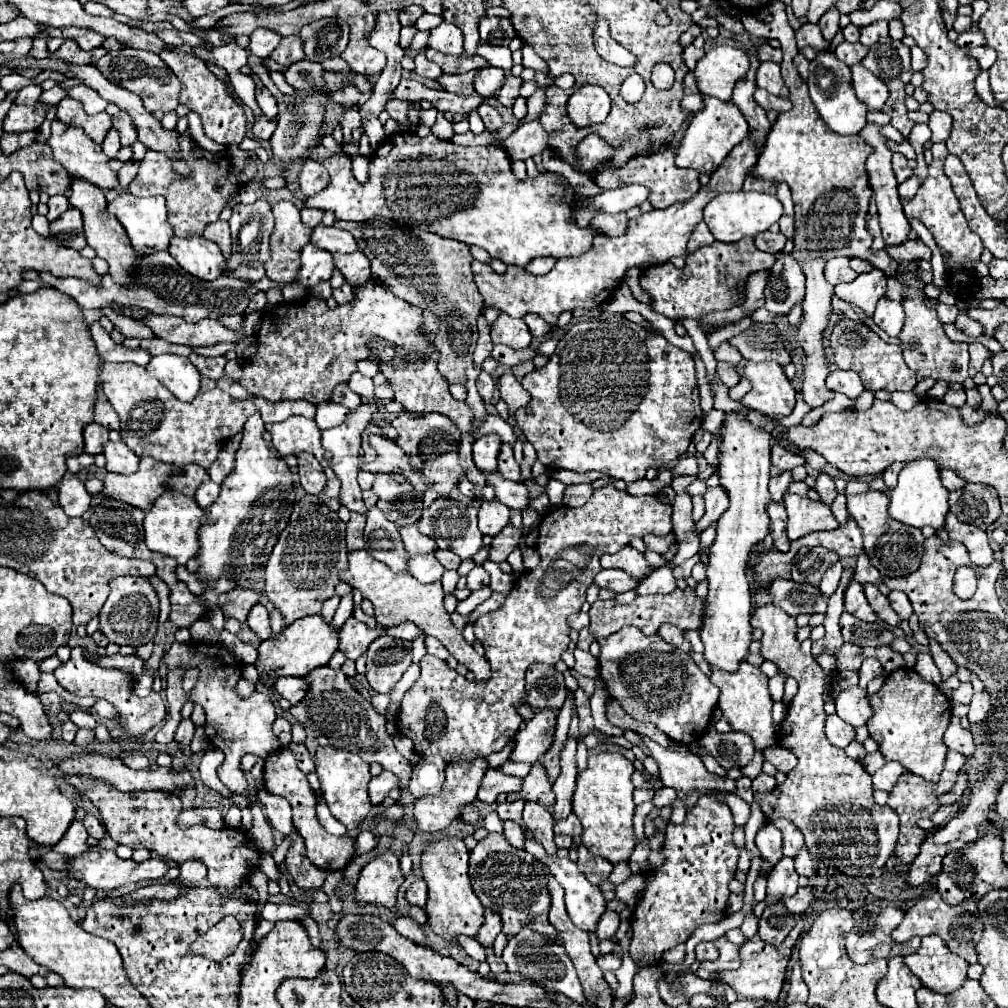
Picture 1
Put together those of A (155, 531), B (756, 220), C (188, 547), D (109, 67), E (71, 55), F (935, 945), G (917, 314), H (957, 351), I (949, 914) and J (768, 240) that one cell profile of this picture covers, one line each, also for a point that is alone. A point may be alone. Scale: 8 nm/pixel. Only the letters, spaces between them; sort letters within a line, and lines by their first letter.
A C
B
D
E
F
G H
I
J

